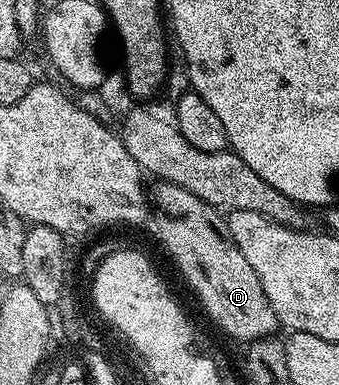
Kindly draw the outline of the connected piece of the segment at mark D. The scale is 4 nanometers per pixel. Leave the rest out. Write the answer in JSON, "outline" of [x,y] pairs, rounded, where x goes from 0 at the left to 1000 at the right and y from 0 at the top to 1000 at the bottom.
{"outline":[[[478,470],[454,481],[440,501],[440,532],[457,600],[619,829],[664,868],[714,891],[802,873],[823,849],[808,803],[776,764],[740,683],[667,608],[643,551],[525,481]]]}

